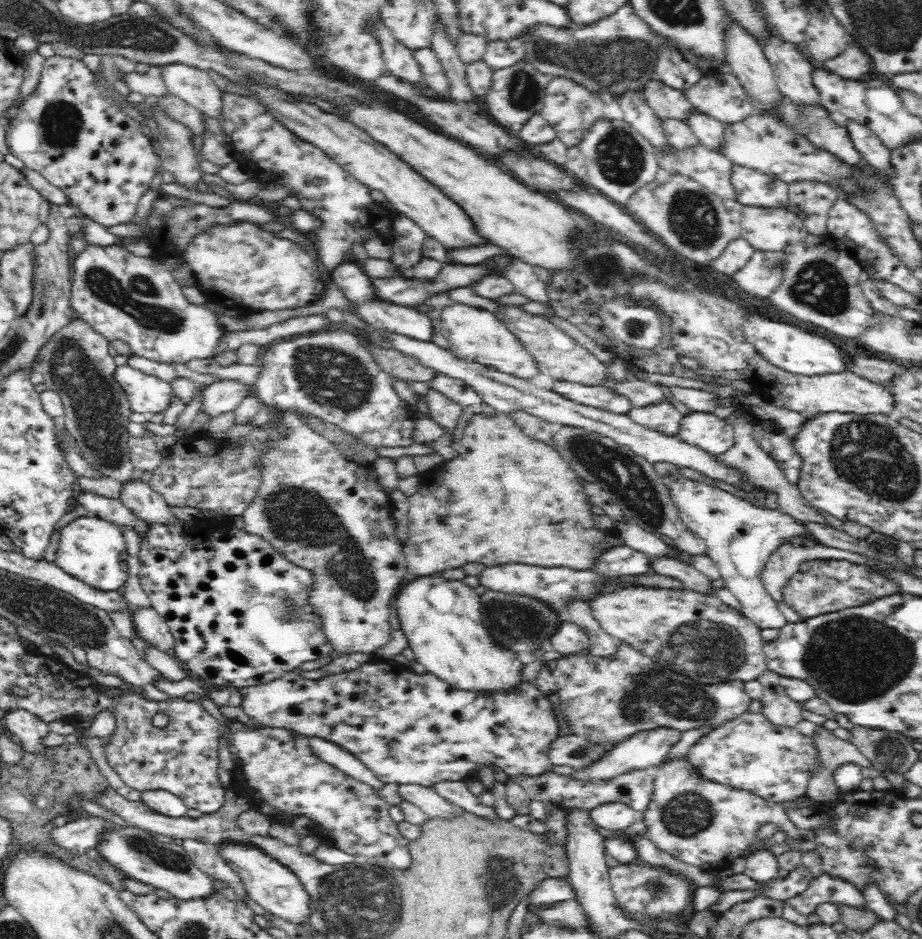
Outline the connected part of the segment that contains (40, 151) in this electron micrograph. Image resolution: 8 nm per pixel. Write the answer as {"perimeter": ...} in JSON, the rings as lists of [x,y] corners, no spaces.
{"perimeter":[[[60,55],[49,57],[46,59],[46,62],[44,62],[44,70],[41,72],[38,86],[32,94],[24,98],[20,108],[18,108],[18,113],[14,115],[9,122],[7,141],[10,147],[9,152],[20,158],[26,167],[39,172],[50,184],[62,189],[66,197],[68,197],[68,200],[72,201],[72,204],[76,205],[83,215],[90,217],[94,222],[100,223],[102,226],[108,228],[131,222],[138,199],[150,188],[149,184],[152,178],[158,174],[158,168],[160,166],[160,159],[156,155],[156,152],[154,152],[154,146],[150,143],[150,139],[142,133],[138,121],[122,113],[120,107],[112,105],[108,98],[102,95],[94,85],[93,73],[86,67],[82,60]]]}

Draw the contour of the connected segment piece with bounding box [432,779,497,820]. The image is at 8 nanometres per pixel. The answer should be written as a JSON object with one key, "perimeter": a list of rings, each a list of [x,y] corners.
{"perimeter":[[[468,779],[464,780],[442,780],[442,782],[434,782],[432,787],[434,791],[442,796],[448,803],[455,805],[456,808],[474,812],[479,816],[489,818],[496,817],[494,808],[485,806],[480,801],[479,796],[474,796],[468,791]]]}

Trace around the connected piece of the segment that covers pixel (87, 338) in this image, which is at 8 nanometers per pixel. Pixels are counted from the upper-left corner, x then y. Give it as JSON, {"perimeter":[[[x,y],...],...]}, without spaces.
{"perimeter":[[[80,320],[64,327],[56,335],[52,336],[46,346],[46,353],[41,364],[35,371],[44,376],[43,385],[46,389],[54,390],[60,395],[65,413],[60,419],[65,430],[75,439],[76,446],[80,449],[81,456],[90,462],[92,467],[102,471],[104,476],[111,476],[114,480],[126,483],[131,480],[132,465],[129,458],[128,424],[133,410],[115,373],[119,368],[114,363],[114,357],[110,356],[110,341],[102,334],[96,333],[86,322]]]}

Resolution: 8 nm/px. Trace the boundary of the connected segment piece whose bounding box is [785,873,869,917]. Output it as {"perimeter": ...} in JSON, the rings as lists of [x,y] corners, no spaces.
{"perimeter":[[[824,873],[812,878],[804,892],[787,898],[785,906],[791,906],[808,917],[815,913],[819,904],[826,902],[869,910],[866,898],[853,884]]]}

